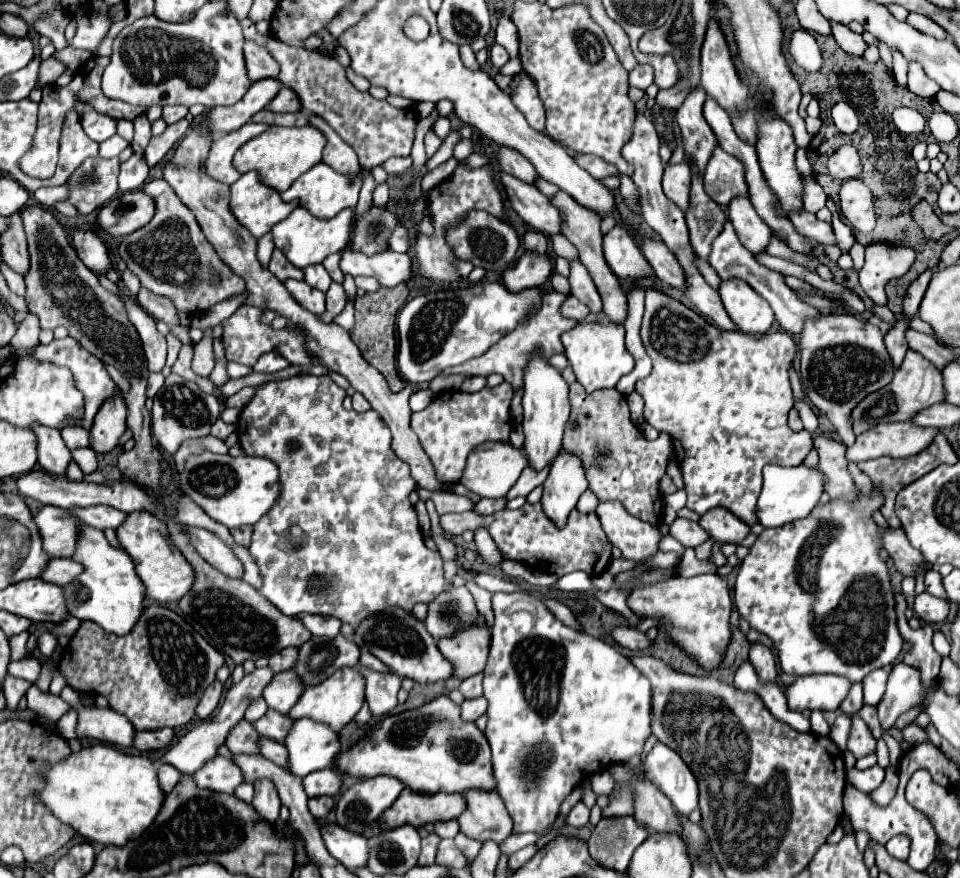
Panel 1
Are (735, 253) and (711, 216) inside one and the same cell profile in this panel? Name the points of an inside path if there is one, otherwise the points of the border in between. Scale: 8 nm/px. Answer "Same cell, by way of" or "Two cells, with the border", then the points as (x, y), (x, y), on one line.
Two cells, with the border (706, 260), (711, 252), (711, 245), (713, 241), (717, 238), (717, 236), (722, 232), (727, 218)

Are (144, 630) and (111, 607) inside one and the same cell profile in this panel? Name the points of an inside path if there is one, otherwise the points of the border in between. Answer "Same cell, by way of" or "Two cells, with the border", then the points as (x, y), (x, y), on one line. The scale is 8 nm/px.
Two cells, with the border (81, 621), (92, 621), (99, 624), (103, 631), (107, 633), (125, 636), (130, 633), (133, 625), (136, 625), (137, 619), (144, 611), (146, 602)

